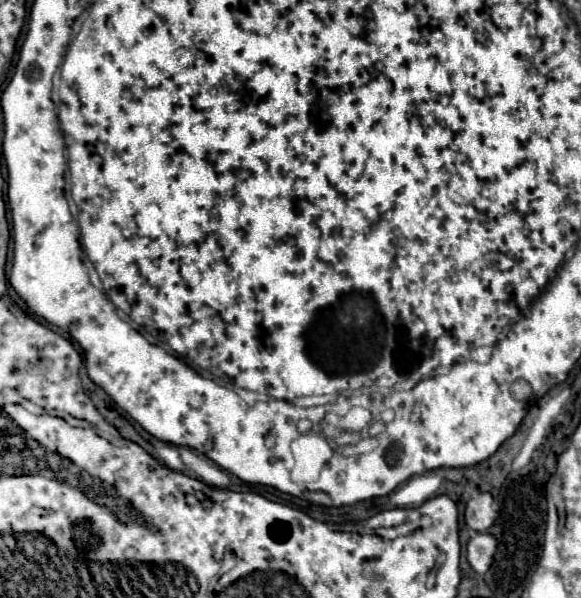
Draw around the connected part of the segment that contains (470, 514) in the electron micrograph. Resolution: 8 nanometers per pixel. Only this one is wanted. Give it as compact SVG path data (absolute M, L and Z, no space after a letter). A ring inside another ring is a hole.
M481 493L475 499L469 499L465 509L465 523L467 527L483 533L487 531L495 521L495 507L491 493Z

